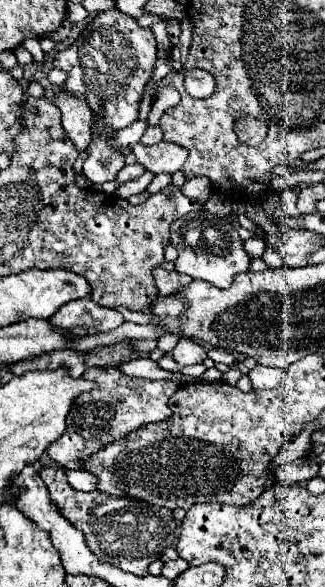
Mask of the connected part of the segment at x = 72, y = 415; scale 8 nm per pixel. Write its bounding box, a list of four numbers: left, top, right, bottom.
[47,366,179,470]

